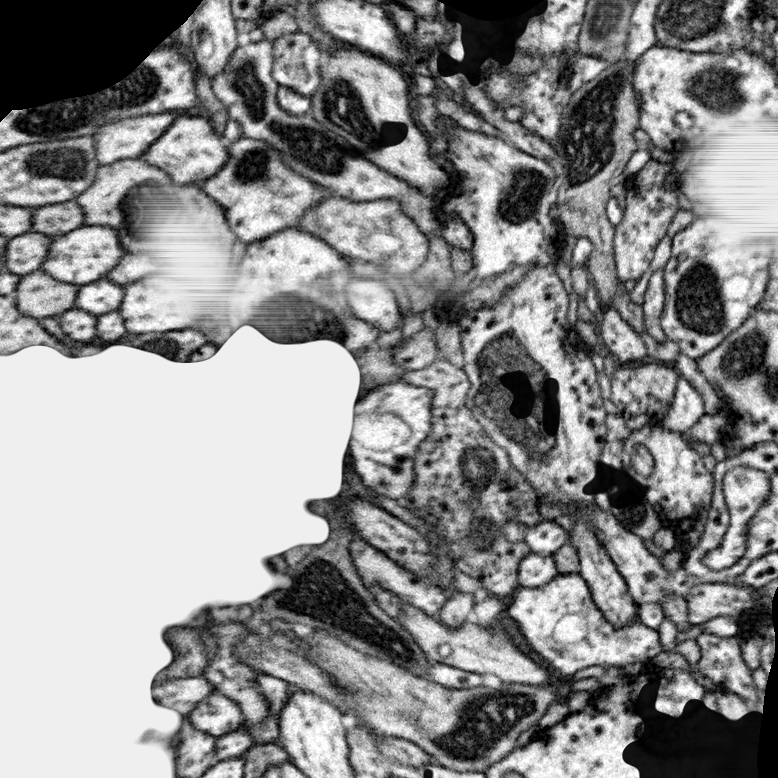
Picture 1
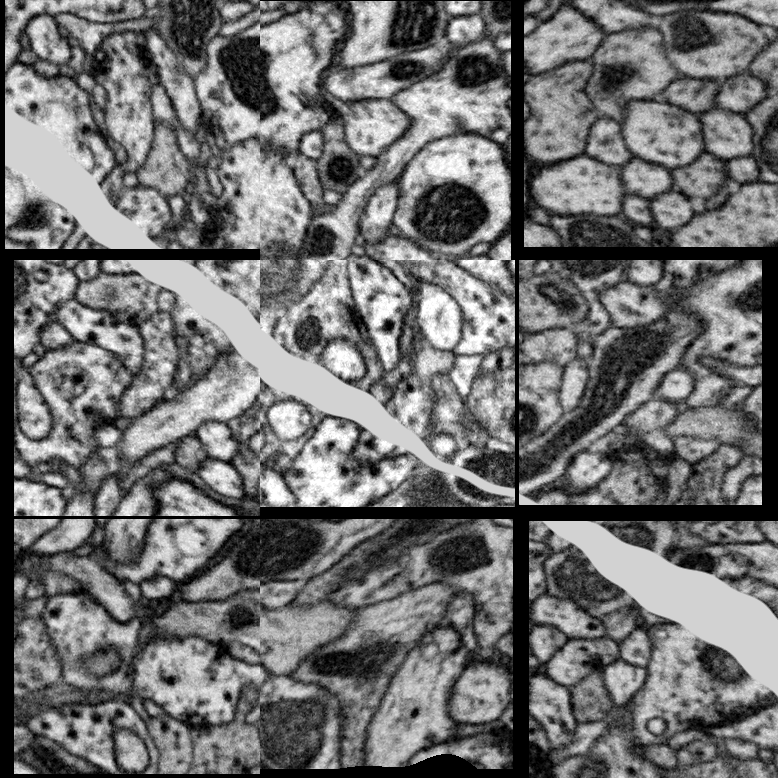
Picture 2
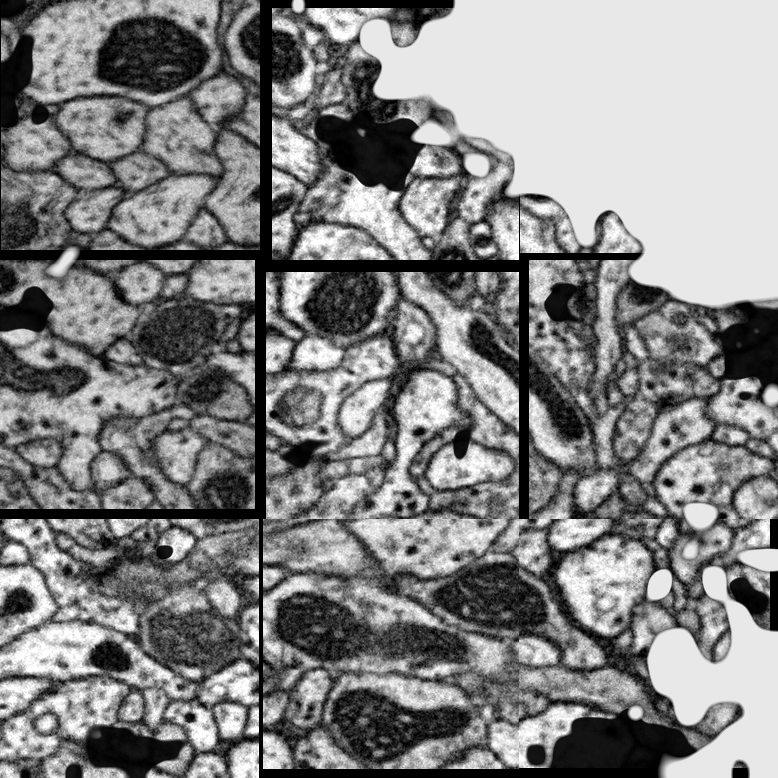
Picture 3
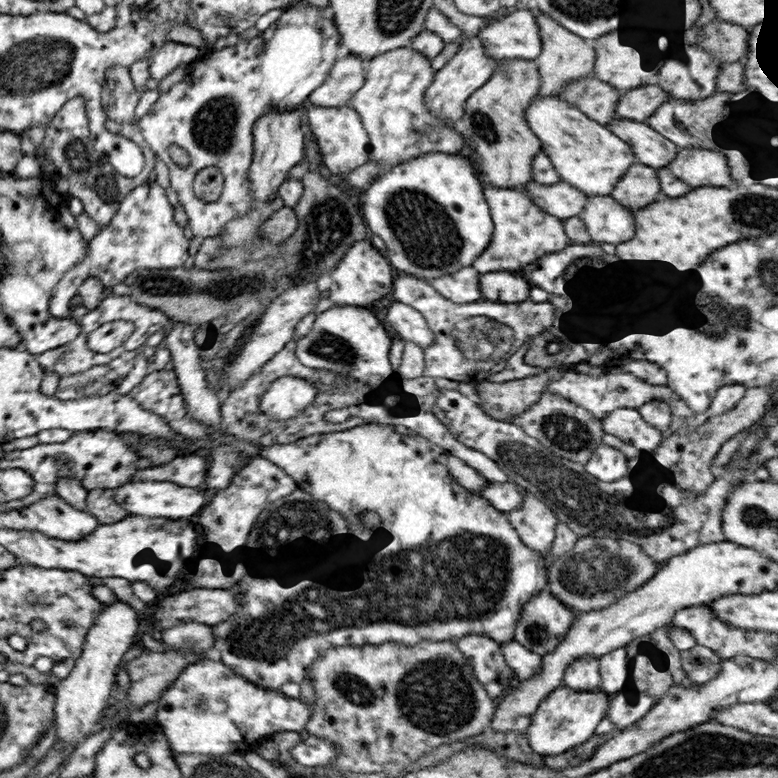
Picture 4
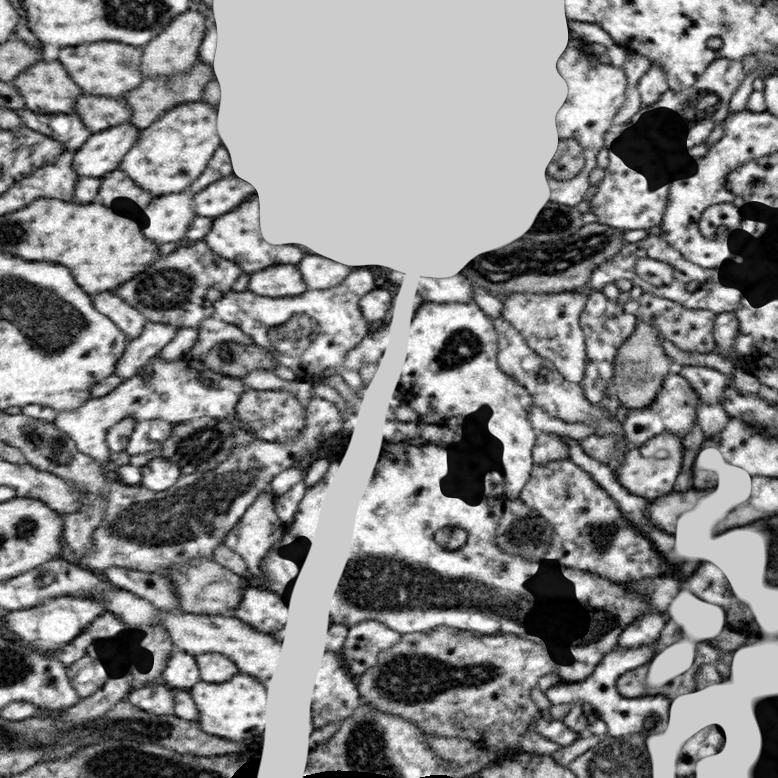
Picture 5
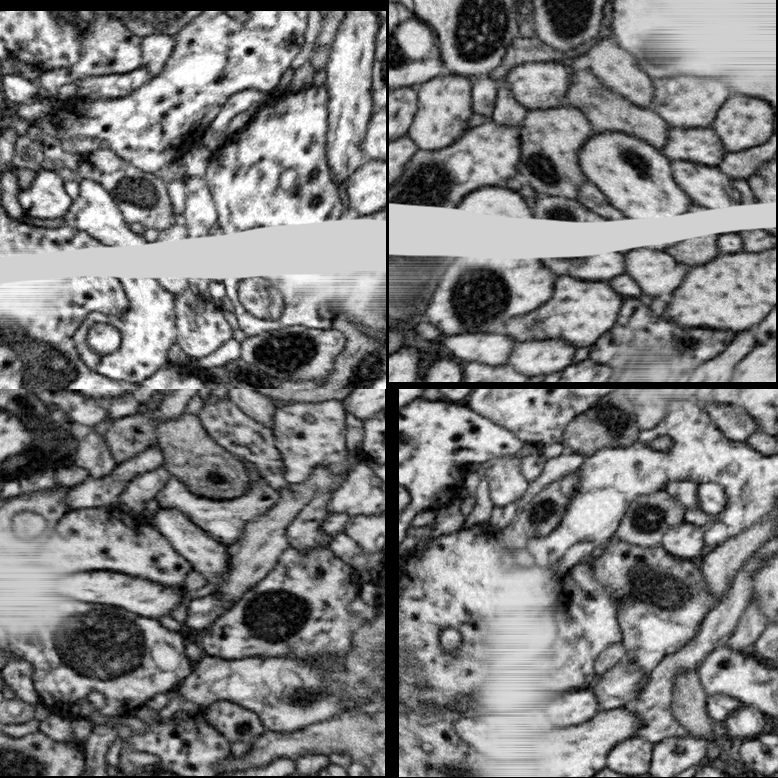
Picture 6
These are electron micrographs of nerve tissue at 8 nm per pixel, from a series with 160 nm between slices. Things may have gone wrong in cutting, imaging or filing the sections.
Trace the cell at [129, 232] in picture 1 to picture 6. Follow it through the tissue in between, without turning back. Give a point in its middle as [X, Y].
[615, 71]

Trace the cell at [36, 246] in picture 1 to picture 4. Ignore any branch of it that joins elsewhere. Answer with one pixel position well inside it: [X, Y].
[645, 146]

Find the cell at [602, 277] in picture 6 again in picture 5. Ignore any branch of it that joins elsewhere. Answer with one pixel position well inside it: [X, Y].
[222, 198]

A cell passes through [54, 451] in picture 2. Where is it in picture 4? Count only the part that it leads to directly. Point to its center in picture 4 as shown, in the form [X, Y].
[93, 455]

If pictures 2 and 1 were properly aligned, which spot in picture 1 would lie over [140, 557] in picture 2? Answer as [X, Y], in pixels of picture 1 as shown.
[617, 648]

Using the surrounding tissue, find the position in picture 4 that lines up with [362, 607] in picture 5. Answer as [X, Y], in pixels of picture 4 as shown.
[464, 612]

